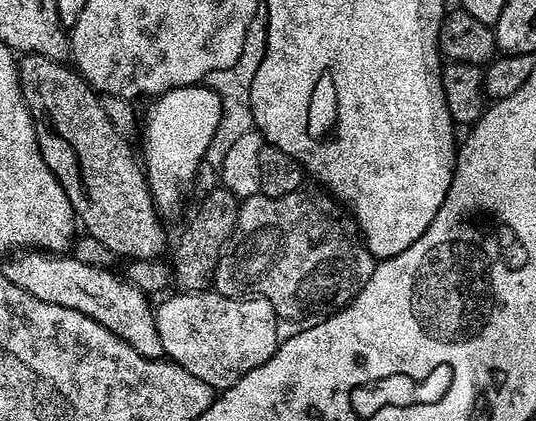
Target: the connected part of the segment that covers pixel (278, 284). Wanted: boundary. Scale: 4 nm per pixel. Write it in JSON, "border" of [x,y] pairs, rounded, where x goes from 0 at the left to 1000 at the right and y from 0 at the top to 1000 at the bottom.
{"border":[[[567,444],[547,454],[539,463],[524,463],[522,468],[496,468],[493,458],[485,456],[468,470],[457,470],[450,477],[442,530],[435,539],[431,565],[424,570],[424,582],[418,587],[416,601],[410,606],[409,622],[405,625],[405,644],[401,646],[401,665],[397,670],[399,694],[422,705],[459,705],[463,701],[491,705],[509,729],[515,753],[526,758],[530,765],[565,762],[558,767],[573,767],[582,758],[601,758],[627,743],[631,734],[644,732],[670,698],[674,682],[681,682],[681,672],[688,672],[688,653],[696,653],[703,627],[701,613],[692,608],[692,599],[679,582],[677,565],[653,504],[634,480],[627,477],[623,468],[597,454],[593,447],[588,449]]]}

